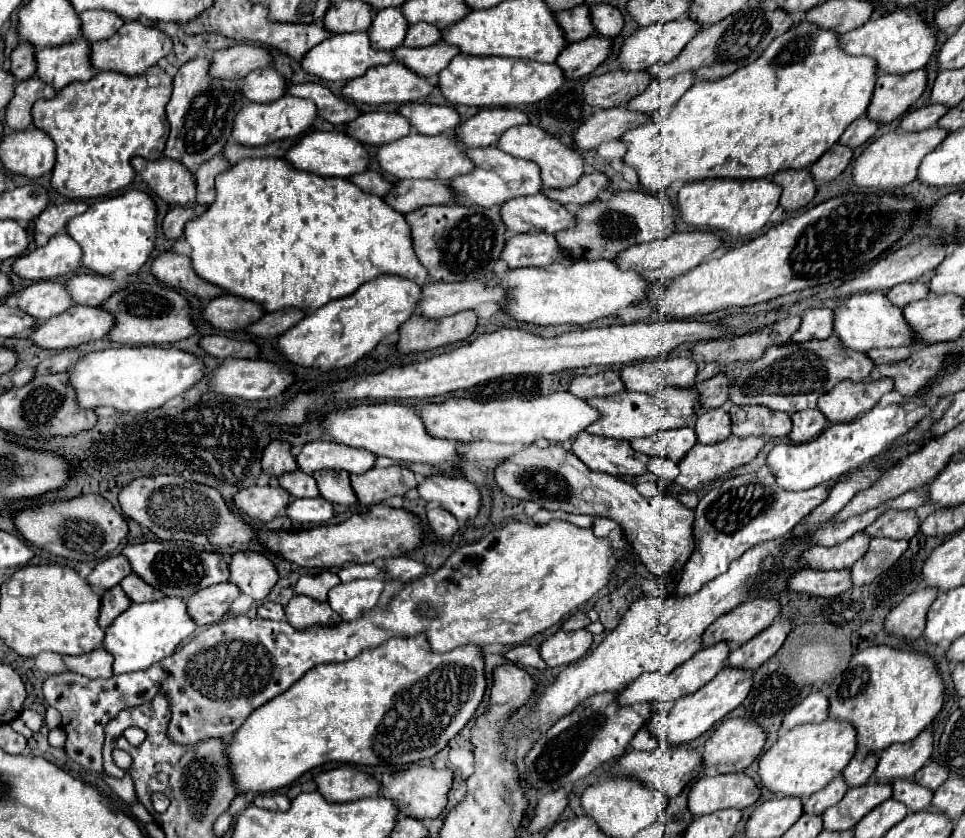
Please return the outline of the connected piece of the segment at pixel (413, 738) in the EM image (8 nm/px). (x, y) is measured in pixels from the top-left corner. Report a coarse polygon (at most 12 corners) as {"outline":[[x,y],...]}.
{"outline":[[395,637],[307,671],[223,745],[239,795],[429,759],[483,653]]}

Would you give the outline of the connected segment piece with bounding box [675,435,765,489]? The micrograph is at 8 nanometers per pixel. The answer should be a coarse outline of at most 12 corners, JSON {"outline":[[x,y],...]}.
{"outline":[[727,437],[697,443],[679,463],[675,479],[695,489],[763,449],[763,437]]}

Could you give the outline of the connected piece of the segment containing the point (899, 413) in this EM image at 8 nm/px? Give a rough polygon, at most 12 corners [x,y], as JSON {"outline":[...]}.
{"outline":[[877,405],[807,443],[767,455],[785,491],[855,471],[903,435],[929,405]]}

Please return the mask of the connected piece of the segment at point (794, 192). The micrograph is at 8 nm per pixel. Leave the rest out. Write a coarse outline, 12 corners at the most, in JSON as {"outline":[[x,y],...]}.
{"outline":[[781,171],[771,181],[783,189],[787,213],[803,209],[817,191],[809,171]]}

